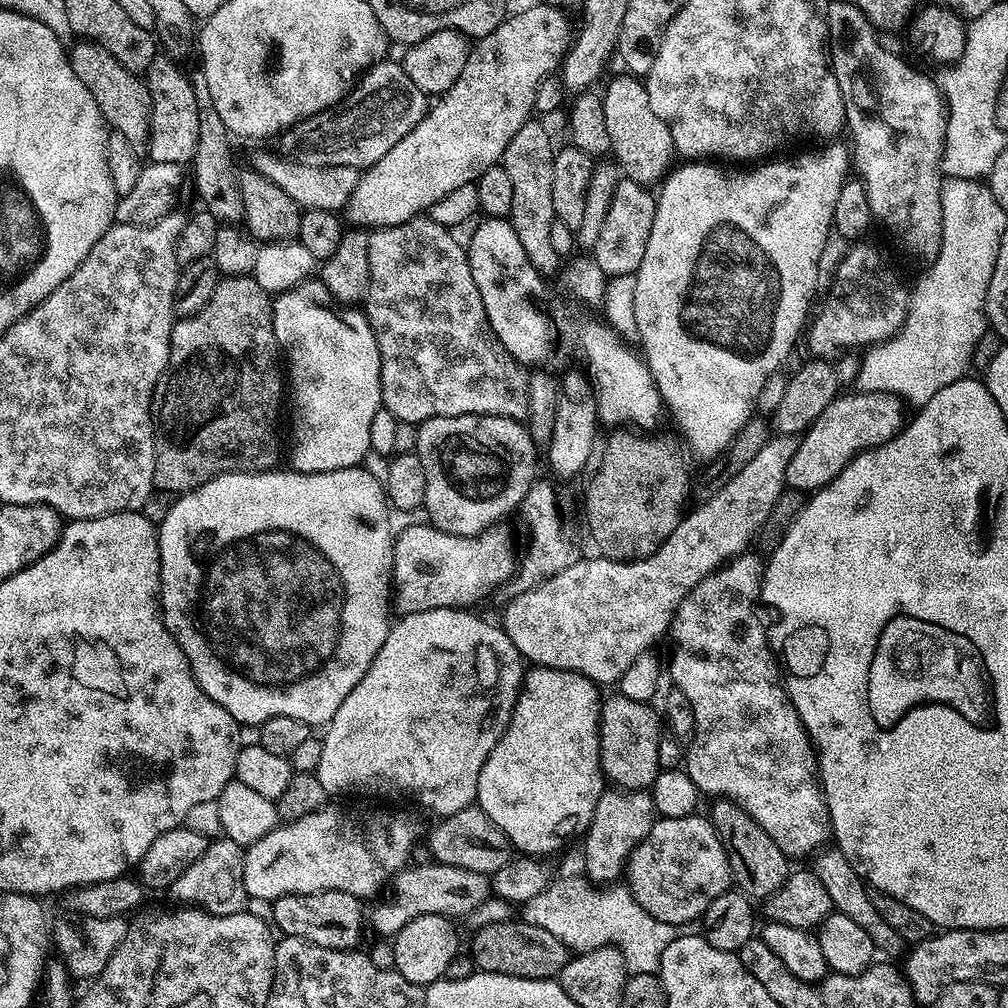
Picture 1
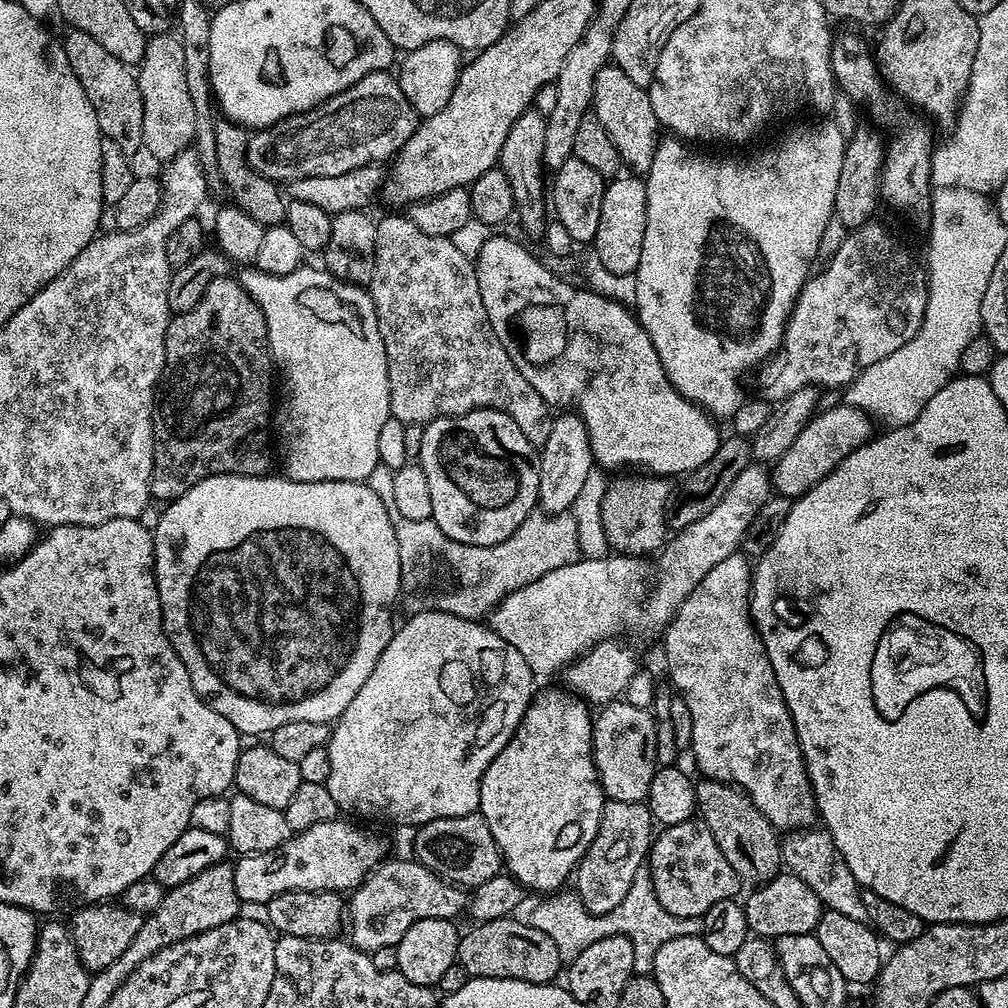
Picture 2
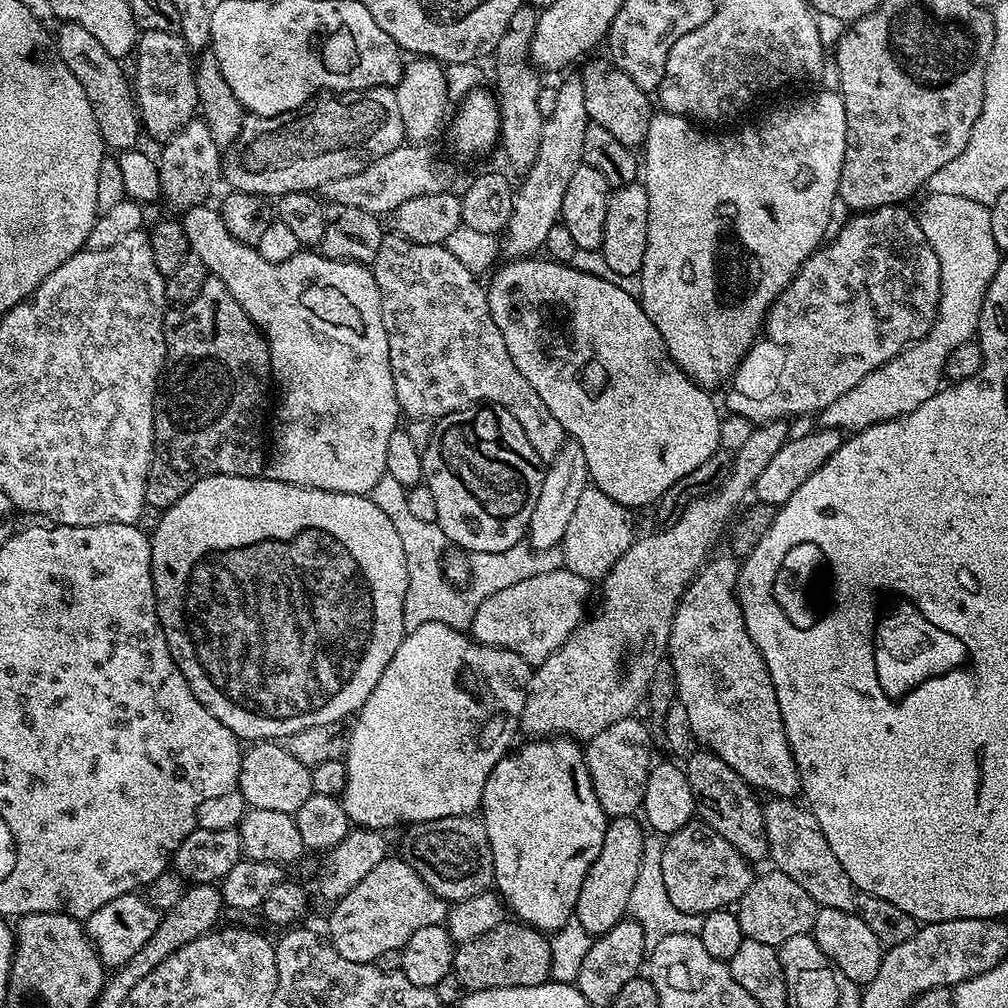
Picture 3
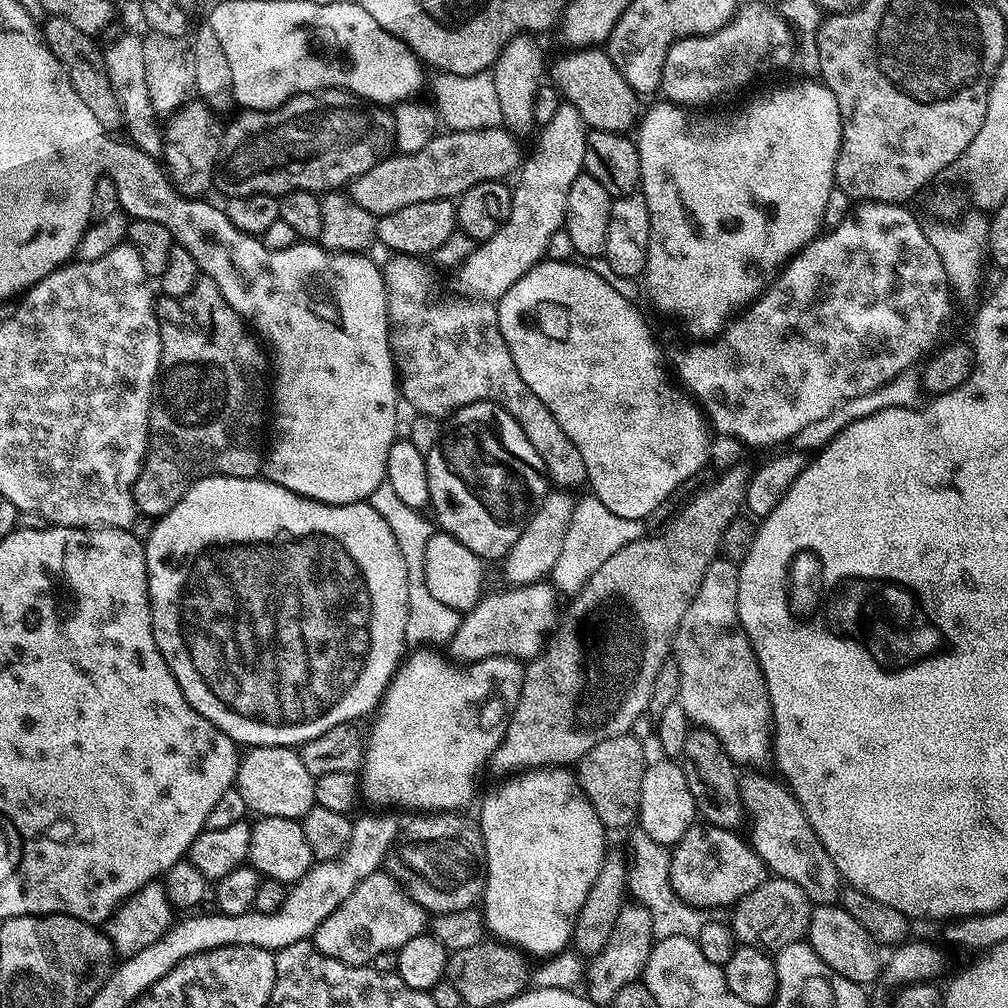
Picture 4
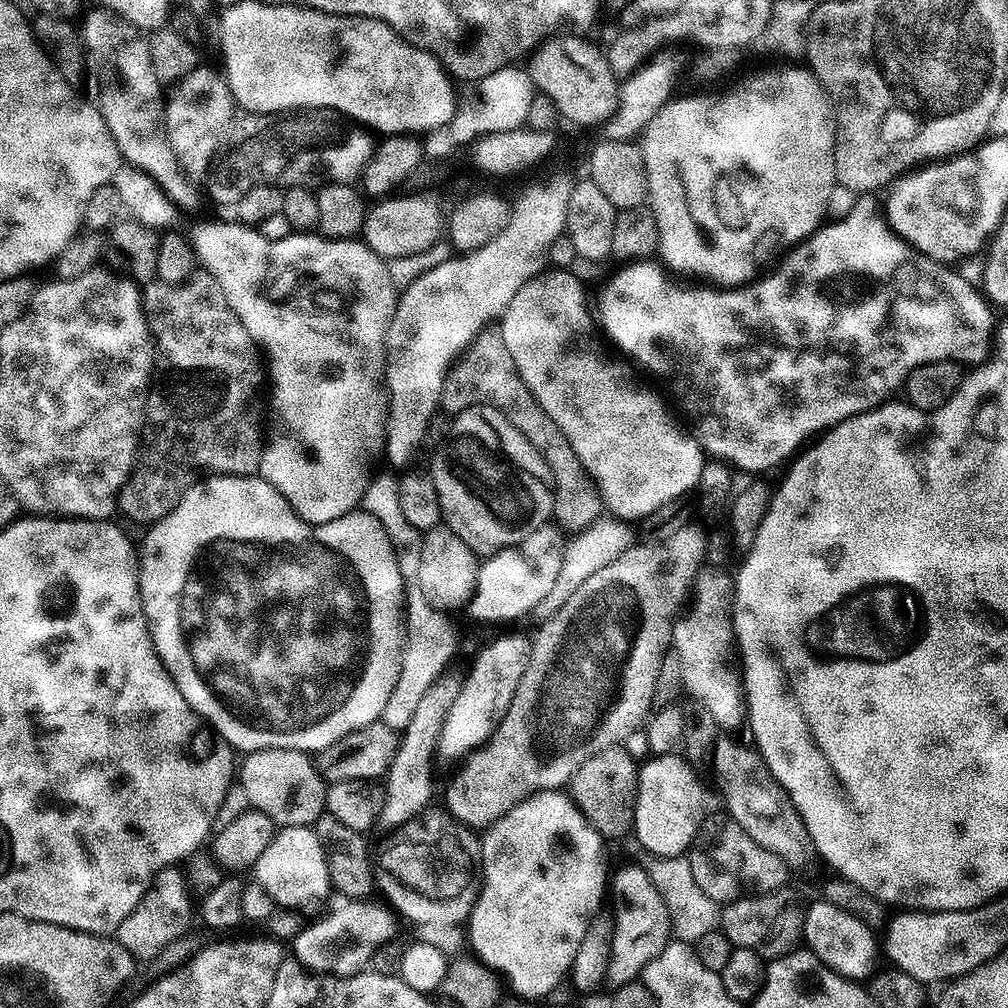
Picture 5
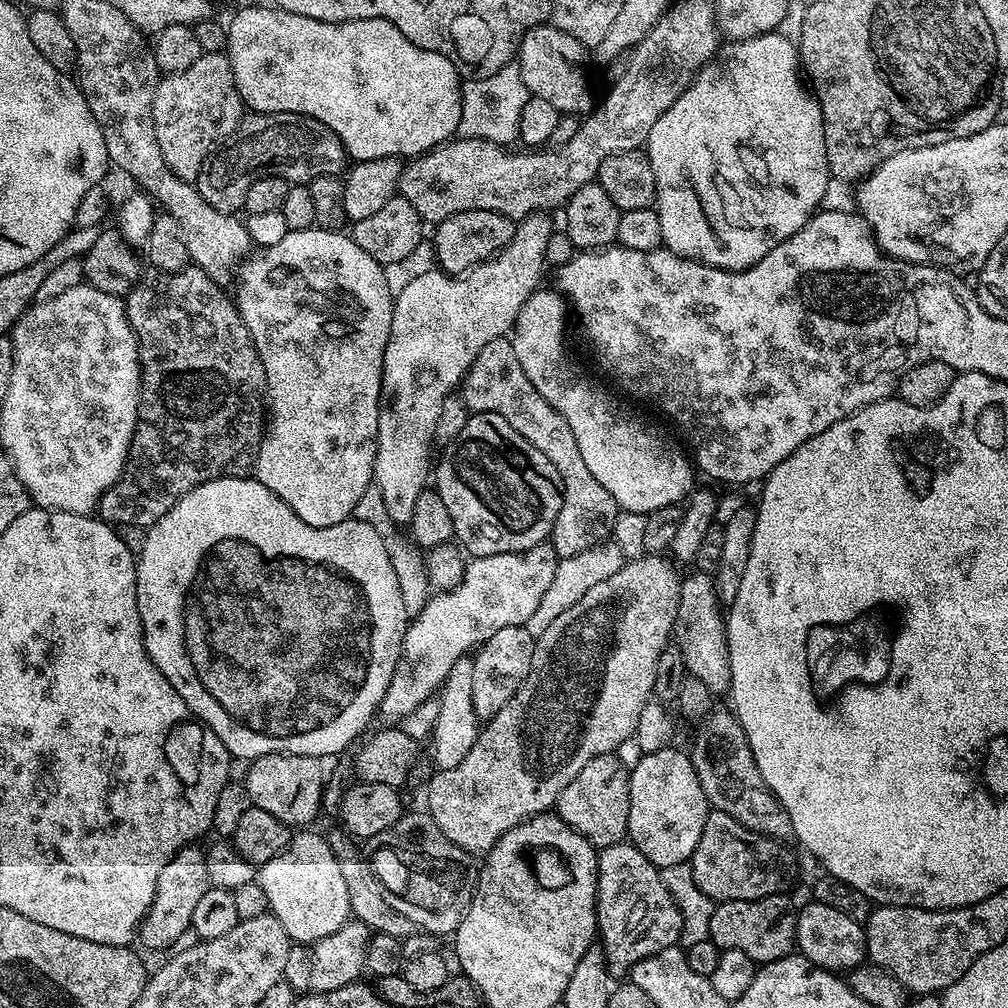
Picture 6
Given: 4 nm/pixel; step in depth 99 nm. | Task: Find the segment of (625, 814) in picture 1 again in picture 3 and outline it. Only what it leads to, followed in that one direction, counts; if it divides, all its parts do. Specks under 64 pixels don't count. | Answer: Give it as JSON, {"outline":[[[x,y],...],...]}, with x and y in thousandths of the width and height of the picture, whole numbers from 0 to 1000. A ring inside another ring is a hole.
{"outline":[[[626,810],[604,813],[597,843],[593,843],[593,851],[589,851],[577,875],[577,883],[569,902],[569,913],[588,931],[599,929],[611,916],[624,908],[623,896],[629,883],[629,875],[633,875],[633,859],[637,859],[641,828],[634,816],[636,817],[634,813]]]}

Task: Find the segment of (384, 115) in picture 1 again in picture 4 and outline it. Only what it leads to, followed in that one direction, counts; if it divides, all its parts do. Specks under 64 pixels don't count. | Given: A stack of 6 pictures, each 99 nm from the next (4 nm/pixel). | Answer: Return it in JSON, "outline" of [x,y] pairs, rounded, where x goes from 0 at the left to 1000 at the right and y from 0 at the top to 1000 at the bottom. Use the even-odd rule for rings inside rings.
{"outline":[[[318,89],[289,96],[283,103],[261,109],[242,109],[239,115],[231,114],[226,128],[223,131],[221,128],[218,135],[214,163],[210,166],[210,187],[218,189],[222,196],[257,190],[277,196],[292,188],[320,192],[340,188],[376,162],[383,151],[381,146],[387,143],[383,123],[373,119],[372,113],[364,109],[369,110],[348,91]]]}

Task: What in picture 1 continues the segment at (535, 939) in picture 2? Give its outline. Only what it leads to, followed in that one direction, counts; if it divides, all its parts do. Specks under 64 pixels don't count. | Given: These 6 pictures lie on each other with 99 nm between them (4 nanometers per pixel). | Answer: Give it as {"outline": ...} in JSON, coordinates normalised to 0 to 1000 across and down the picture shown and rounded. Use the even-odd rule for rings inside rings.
{"outline":[[[505,911],[484,917],[467,926],[466,947],[477,964],[493,964],[499,968],[513,968],[523,972],[546,972],[555,969],[563,956],[565,942],[550,927],[538,923],[538,919],[526,919],[518,911]]]}

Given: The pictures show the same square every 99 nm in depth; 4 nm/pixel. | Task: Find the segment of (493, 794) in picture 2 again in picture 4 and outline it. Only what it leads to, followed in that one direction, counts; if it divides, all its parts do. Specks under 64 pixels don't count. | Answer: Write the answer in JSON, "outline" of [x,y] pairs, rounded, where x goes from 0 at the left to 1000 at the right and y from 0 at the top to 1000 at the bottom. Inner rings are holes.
{"outline":[[[560,760],[533,763],[500,779],[476,802],[474,818],[480,830],[483,873],[478,904],[483,924],[493,934],[528,948],[547,950],[564,939],[569,915],[601,852],[598,815],[575,782],[570,765]]]}

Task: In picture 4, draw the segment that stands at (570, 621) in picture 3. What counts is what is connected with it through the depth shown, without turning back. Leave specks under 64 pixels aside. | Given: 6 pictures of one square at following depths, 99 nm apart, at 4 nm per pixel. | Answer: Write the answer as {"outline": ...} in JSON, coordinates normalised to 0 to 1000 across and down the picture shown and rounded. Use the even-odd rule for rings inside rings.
{"outline":[[[537,577],[506,581],[502,585],[488,588],[485,586],[476,592],[476,596],[468,604],[457,610],[453,627],[442,640],[442,647],[445,647],[443,650],[453,660],[473,659],[476,655],[491,651],[507,651],[517,657],[523,657],[528,652],[536,650],[538,646],[536,627],[545,626],[544,607],[552,603],[552,595],[548,592],[549,580]]]}

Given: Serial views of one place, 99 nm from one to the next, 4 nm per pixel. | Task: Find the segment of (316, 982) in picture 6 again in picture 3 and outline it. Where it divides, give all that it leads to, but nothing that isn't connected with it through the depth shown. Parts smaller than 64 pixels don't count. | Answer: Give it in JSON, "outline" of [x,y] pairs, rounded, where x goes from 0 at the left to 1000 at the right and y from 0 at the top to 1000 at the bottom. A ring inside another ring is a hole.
{"outline":[[[382,851],[375,855],[363,871],[328,898],[323,929],[339,950],[347,950],[347,954],[370,955],[375,946],[383,942],[400,941],[407,927],[419,923],[419,919],[443,914],[445,894],[429,885],[404,852],[394,852]]]}

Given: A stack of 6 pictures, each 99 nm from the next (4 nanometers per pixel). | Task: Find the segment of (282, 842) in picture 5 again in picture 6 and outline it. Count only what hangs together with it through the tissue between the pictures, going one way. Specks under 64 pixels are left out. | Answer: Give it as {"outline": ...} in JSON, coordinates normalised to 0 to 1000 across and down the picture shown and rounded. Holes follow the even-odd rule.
{"outline":[[[298,823],[289,830],[286,842],[277,845],[272,851],[268,851],[263,857],[257,858],[256,876],[260,883],[264,883],[264,895],[266,904],[275,909],[280,915],[280,923],[284,923],[287,933],[291,938],[311,937],[327,927],[331,927],[339,918],[346,916],[351,905],[351,889],[347,879],[341,874],[341,868],[337,862],[337,854],[329,845],[320,828],[316,829],[310,823]]]}

